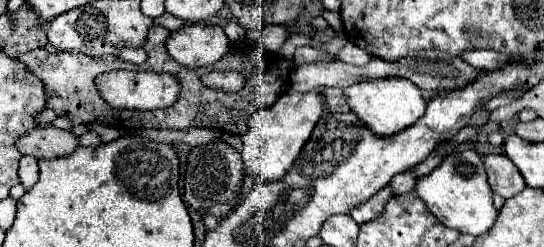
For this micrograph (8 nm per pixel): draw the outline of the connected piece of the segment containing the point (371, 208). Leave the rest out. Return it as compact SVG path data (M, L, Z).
M384 187L382 191L378 191L372 199L368 199L366 203L362 203L360 207L352 209L352 217L356 223L364 223L368 219L376 219L376 215L380 215L380 211L384 209L384 203L388 203L388 199L392 197L392 191L388 187Z

